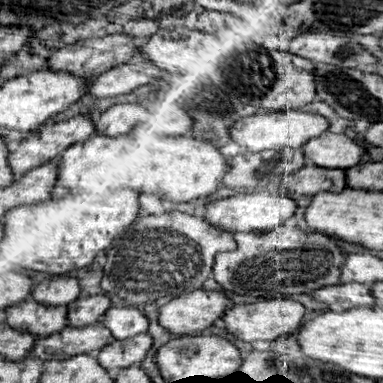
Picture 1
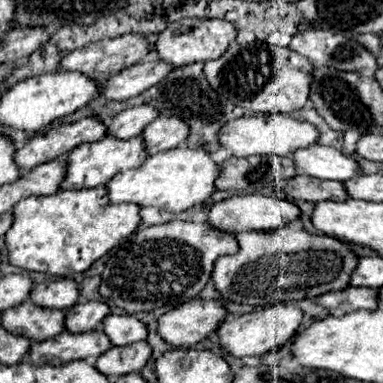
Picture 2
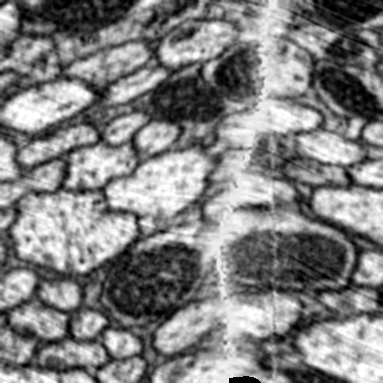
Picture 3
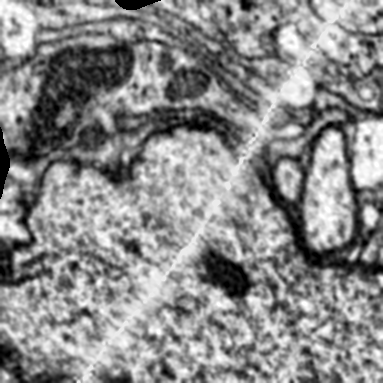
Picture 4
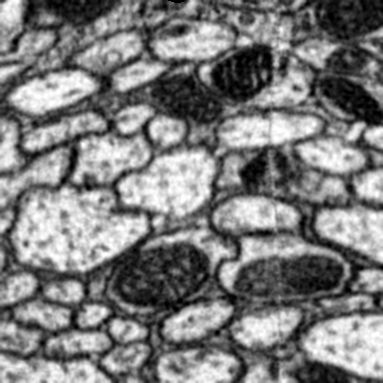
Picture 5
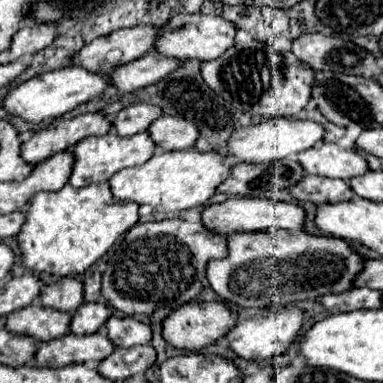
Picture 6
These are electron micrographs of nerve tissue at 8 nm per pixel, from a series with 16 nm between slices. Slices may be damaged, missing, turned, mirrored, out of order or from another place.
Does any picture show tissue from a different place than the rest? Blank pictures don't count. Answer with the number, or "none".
4

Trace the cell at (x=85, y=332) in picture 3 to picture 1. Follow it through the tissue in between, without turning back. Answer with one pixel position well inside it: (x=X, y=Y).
(x=86, y=310)

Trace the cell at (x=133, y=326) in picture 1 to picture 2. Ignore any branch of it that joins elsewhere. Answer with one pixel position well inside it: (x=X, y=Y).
(x=124, y=331)

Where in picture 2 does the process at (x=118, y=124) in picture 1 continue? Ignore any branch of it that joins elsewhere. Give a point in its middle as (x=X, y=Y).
(x=128, y=124)

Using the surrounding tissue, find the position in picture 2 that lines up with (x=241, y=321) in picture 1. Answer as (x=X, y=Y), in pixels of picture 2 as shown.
(x=232, y=334)

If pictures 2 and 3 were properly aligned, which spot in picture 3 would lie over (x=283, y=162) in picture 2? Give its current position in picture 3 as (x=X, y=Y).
(x=282, y=143)

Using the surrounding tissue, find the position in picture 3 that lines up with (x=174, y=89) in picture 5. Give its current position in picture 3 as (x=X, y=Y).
(x=175, y=93)

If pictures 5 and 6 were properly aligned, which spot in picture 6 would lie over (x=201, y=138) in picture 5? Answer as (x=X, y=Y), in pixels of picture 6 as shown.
(x=210, y=146)

